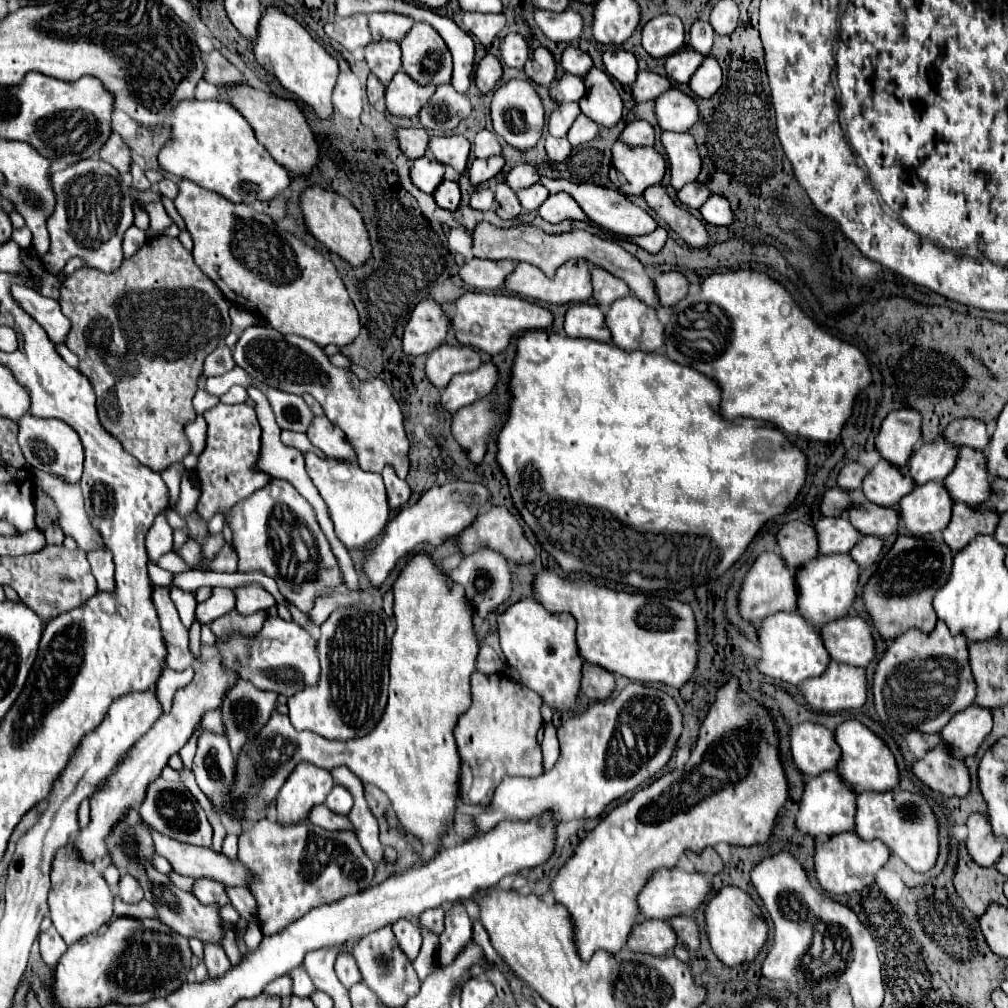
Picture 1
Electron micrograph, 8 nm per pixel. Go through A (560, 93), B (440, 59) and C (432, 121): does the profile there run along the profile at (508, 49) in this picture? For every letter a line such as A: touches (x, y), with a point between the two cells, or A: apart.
A: apart
B: apart
C: apart

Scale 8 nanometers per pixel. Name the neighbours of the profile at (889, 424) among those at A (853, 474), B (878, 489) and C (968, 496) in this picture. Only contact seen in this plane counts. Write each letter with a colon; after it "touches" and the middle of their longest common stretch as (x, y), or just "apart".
A: apart
B: touches (892, 463)
C: apart

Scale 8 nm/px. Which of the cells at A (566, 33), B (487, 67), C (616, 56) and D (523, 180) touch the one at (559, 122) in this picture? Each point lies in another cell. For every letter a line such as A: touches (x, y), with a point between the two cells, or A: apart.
A: apart
B: apart
C: apart
D: apart

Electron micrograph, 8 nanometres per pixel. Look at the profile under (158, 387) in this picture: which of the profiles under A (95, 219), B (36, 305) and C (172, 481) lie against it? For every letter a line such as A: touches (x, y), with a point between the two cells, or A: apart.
A: touches (100, 270)
B: touches (66, 318)
C: touches (170, 466)

